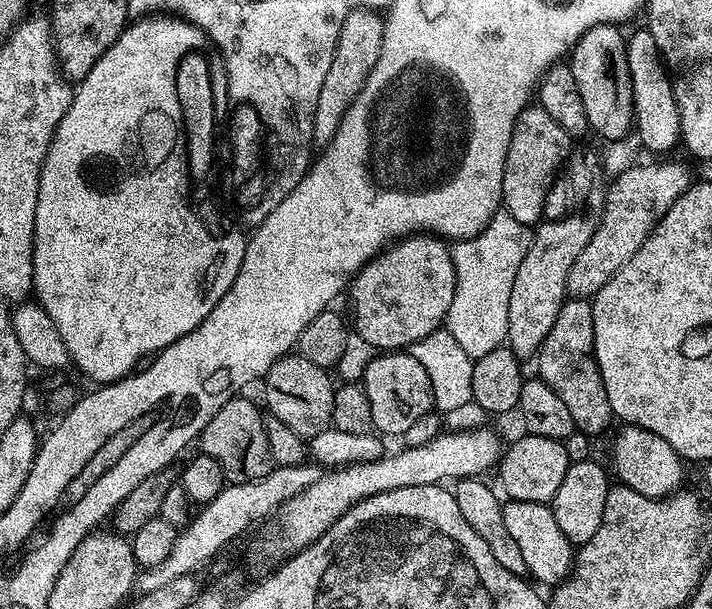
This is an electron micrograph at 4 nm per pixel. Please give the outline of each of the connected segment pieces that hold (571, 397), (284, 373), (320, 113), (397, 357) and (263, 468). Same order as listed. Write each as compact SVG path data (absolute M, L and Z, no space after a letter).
M568 298L565 299L563 306L558 310L558 318L554 318L554 326L550 326L550 334L546 334L546 338L540 344L540 351L534 357L534 363L538 371L539 379L546 382L546 386L550 386L550 390L554 390L554 394L558 394L558 398L562 398L562 403L570 410L570 418L574 418L576 423L576 431L584 432L587 436L593 438L599 437L599 432L604 431L608 423L613 423L614 417L610 410L610 398L606 398L606 388L602 382L602 374L598 370L595 358L596 351L594 350L594 318L592 317L592 306L587 299L584 298Z
M298 354L283 356L274 366L270 366L267 376L262 381L264 400L267 411L273 412L294 434L301 438L311 438L332 423L332 407L336 388L325 369L314 366L314 362L306 362Z
M355 8L342 24L342 34L338 36L338 46L334 50L334 62L330 62L330 70L326 74L326 82L322 82L322 90L318 94L318 106L314 110L313 141L332 142L343 122L343 118L351 110L351 106L359 98L365 88L382 54L382 38L384 37L385 17L371 8Z
M388 350L383 354L373 356L376 357L365 366L364 380L362 379L364 393L369 399L373 429L384 438L387 436L403 437L404 432L410 430L410 426L414 426L414 422L418 422L418 418L422 418L426 413L433 411L431 384L427 378L426 369L417 359L411 357L408 350Z
M247 395L235 396L206 426L200 431L198 437L199 451L203 455L214 458L218 466L222 466L222 474L228 484L245 484L262 478L271 472L274 465L270 454L270 442L266 438L266 426L262 426L263 413L256 409L252 400L247 400Z

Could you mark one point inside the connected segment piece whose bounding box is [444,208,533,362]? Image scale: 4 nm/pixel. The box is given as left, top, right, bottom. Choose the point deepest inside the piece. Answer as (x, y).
(485, 265)

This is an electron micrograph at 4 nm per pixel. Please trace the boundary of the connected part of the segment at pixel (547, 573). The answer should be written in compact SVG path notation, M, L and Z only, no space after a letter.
M508 500L504 504L502 519L506 521L506 531L510 534L510 538L514 538L514 543L518 545L518 550L521 552L522 558L528 567L528 576L533 581L541 580L544 584L556 586L569 579L570 573L574 568L574 545L572 541L566 538L566 534L562 534L561 528L558 527L558 522L554 522L554 514L548 504Z

